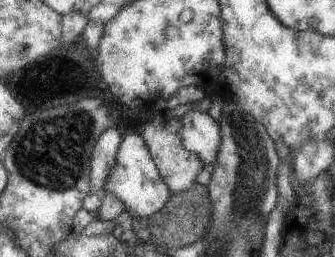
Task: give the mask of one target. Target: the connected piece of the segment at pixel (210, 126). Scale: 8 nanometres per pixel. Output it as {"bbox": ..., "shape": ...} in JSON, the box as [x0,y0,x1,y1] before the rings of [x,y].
{"bbox":[179,110,221,170],"shape":[[[188,110],[188,113],[181,118],[179,135],[182,146],[188,152],[198,155],[202,164],[211,170],[221,145],[218,121],[214,121],[207,112]]]}

